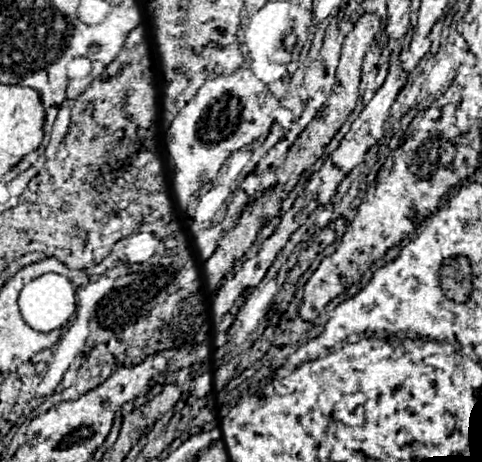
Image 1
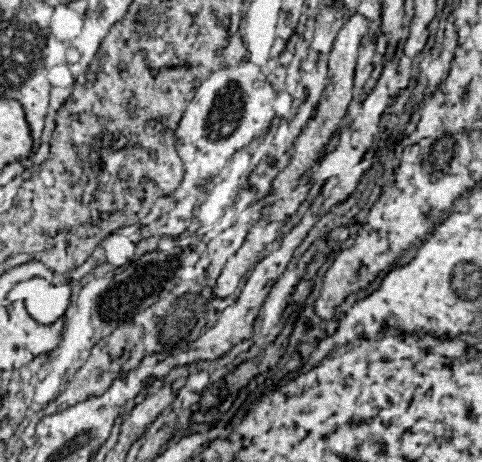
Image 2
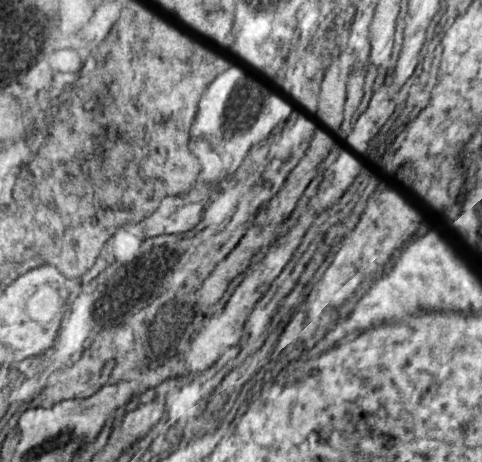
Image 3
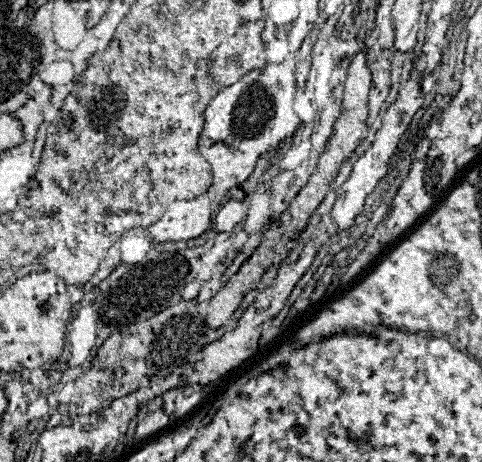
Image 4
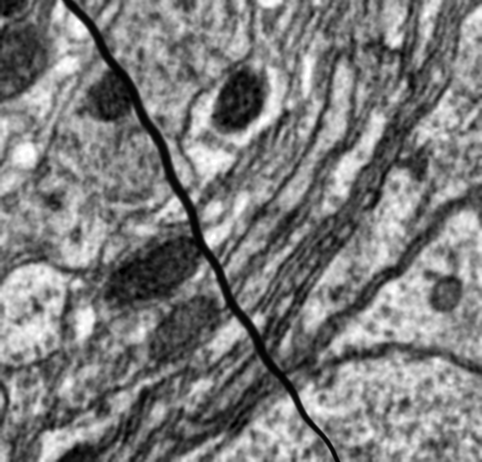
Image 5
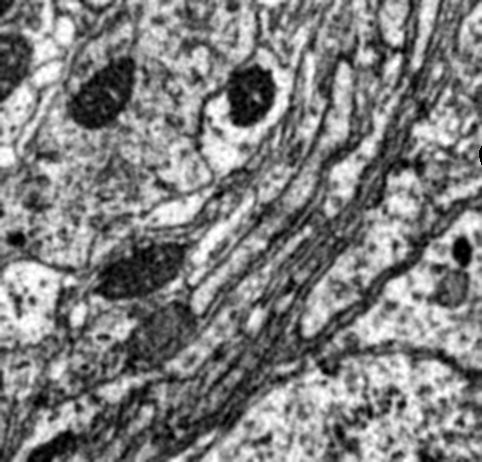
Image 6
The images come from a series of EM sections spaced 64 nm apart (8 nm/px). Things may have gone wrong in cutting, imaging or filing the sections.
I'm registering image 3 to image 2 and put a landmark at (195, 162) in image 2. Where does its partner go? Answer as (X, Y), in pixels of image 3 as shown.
(208, 162)

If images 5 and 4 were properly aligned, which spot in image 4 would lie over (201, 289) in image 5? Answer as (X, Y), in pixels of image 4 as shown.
(190, 309)

